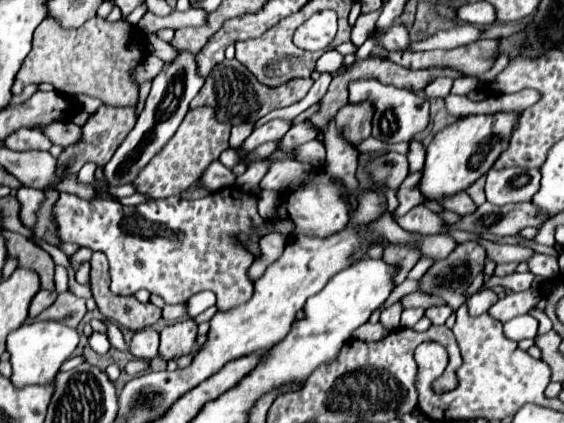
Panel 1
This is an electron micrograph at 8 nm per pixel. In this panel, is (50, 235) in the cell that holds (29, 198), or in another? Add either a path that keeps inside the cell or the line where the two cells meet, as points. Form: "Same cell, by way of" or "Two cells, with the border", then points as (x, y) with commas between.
Two cells, with the border (32, 228), (35, 225), (35, 220), (37, 219), (38, 209), (42, 204), (43, 198), (45, 198), (45, 193), (43, 192), (43, 190)

